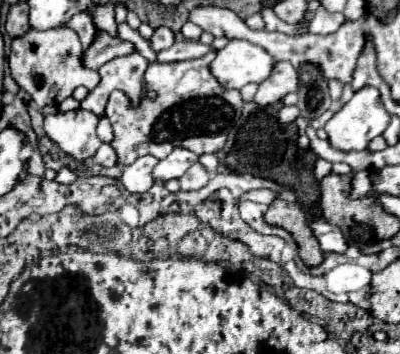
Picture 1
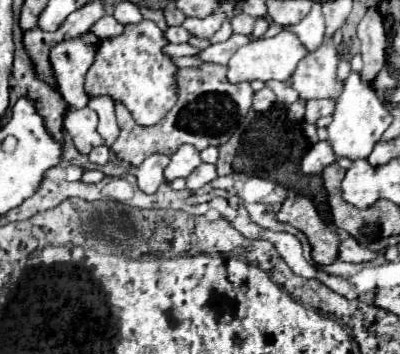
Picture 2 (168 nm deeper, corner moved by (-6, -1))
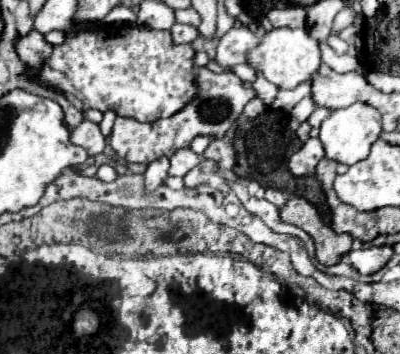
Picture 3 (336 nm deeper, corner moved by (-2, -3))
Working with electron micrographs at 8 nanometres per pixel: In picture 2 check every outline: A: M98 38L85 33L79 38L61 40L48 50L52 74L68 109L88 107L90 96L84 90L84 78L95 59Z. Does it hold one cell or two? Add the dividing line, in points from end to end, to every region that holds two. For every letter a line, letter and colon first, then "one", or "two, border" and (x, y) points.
A: one

